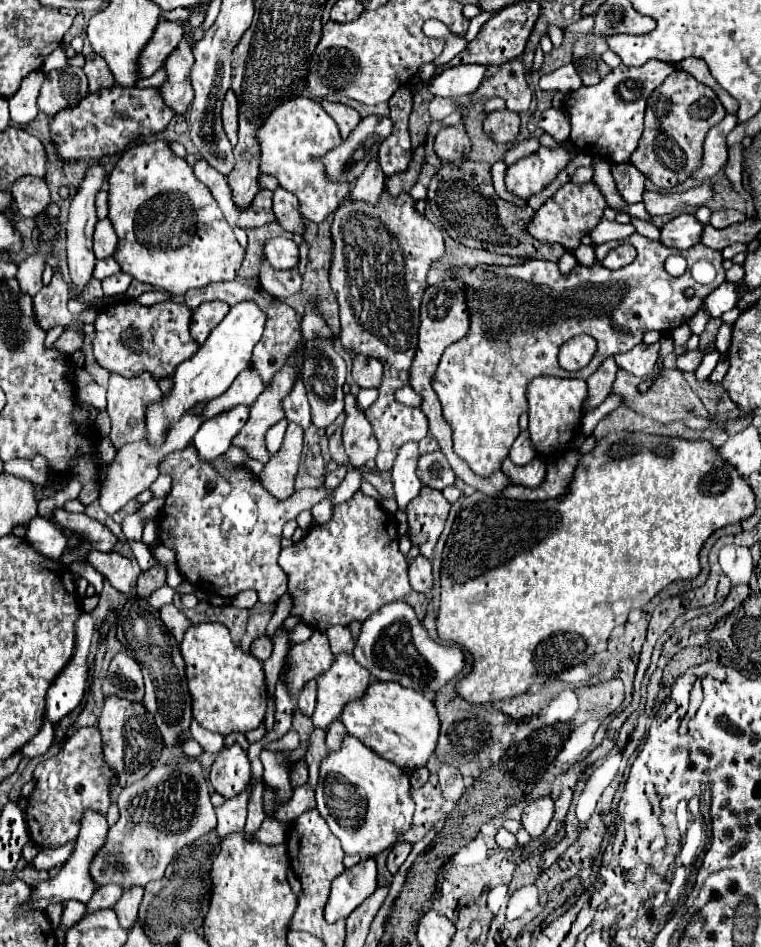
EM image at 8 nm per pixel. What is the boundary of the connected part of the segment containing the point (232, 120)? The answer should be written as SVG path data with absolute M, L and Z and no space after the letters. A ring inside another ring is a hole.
M227 92L223 102L223 128L229 142L237 144L237 98L233 92Z

